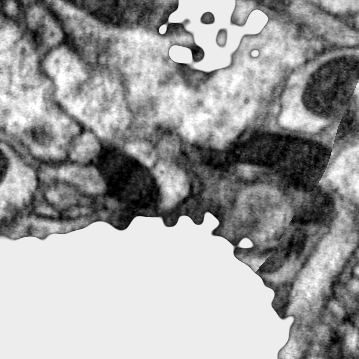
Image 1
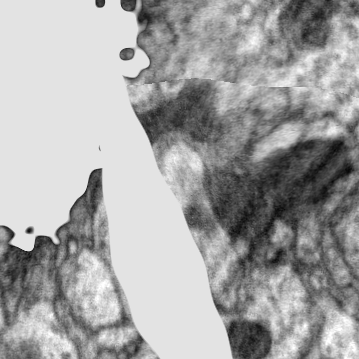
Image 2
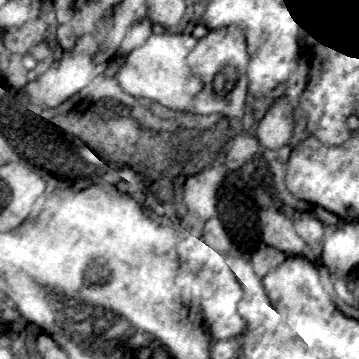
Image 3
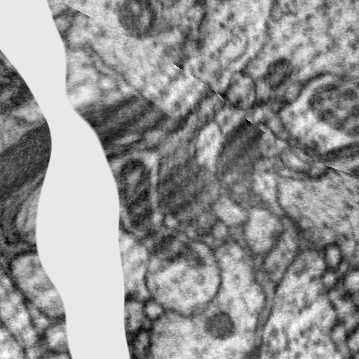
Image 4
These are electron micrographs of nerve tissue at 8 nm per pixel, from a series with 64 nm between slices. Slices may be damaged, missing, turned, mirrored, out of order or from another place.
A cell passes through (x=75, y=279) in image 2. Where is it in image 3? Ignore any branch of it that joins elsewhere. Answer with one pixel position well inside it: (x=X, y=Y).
(x=159, y=70)

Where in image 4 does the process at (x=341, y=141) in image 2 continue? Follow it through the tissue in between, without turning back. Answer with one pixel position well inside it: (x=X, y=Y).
(x=228, y=119)

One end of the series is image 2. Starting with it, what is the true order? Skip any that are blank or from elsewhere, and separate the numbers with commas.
2, 4, 1, 3

